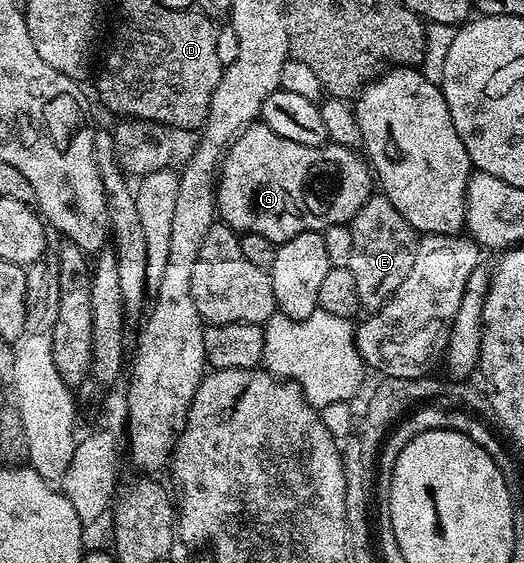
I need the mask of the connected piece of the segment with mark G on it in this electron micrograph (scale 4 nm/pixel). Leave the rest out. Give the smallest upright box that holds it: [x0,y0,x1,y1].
[215,121,373,245]

